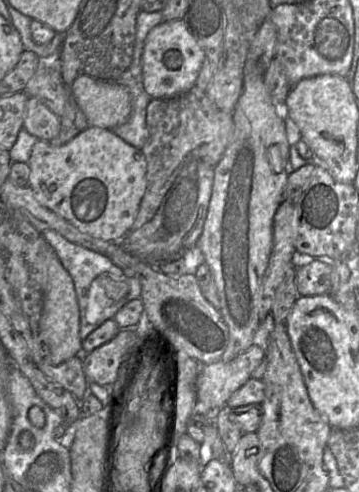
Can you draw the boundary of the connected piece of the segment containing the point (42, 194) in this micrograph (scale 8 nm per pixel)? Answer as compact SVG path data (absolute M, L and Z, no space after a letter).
M88 126L62 146L52 146L49 141L39 139L35 150L35 159L28 161L29 187L41 205L96 238L124 238L137 216L147 186L147 162L141 149L124 141L113 130Z

